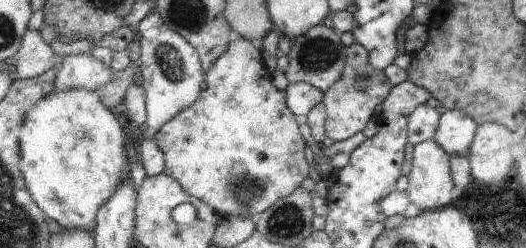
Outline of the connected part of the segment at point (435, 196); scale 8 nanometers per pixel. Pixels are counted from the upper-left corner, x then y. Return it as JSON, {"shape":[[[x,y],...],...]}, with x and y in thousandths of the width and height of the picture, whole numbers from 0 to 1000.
{"shape":[[[814,565],[789,589],[783,625],[783,673],[776,706],[779,754],[774,774],[781,823],[795,831],[802,855],[865,823],[861,815],[861,762],[865,762],[867,742],[850,609],[844,609],[842,593],[837,593],[825,565]]]}

